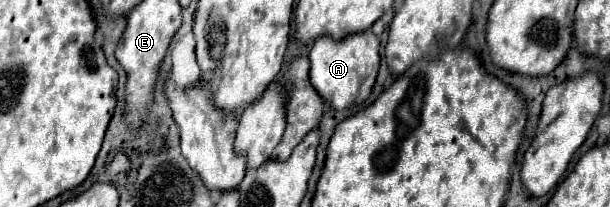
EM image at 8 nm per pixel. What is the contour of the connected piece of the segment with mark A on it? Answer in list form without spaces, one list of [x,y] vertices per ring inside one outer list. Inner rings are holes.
[[[370,29],[346,35],[342,39],[330,39],[330,35],[322,35],[314,41],[308,59],[310,81],[320,97],[328,101],[334,109],[346,109],[352,105],[360,105],[368,99],[380,67],[380,41]]]

